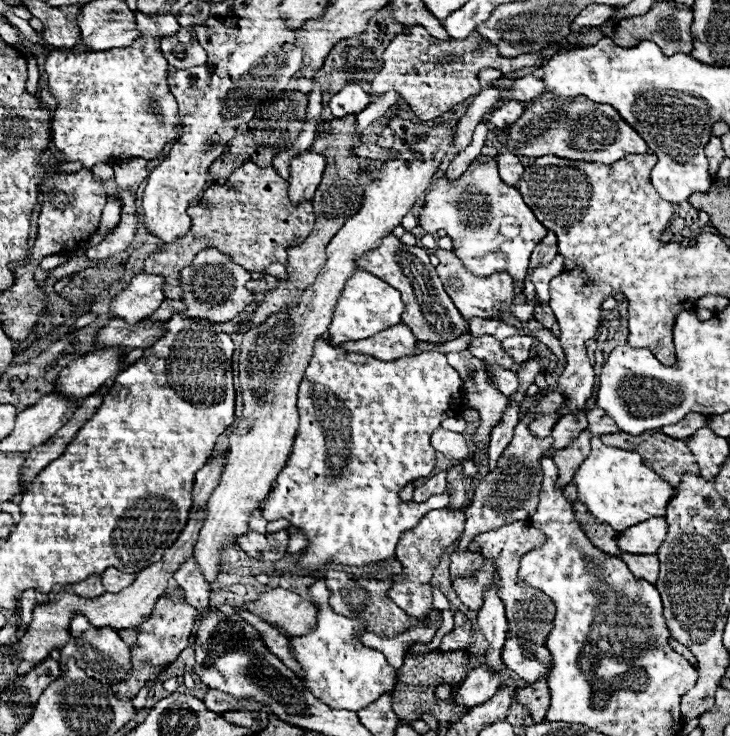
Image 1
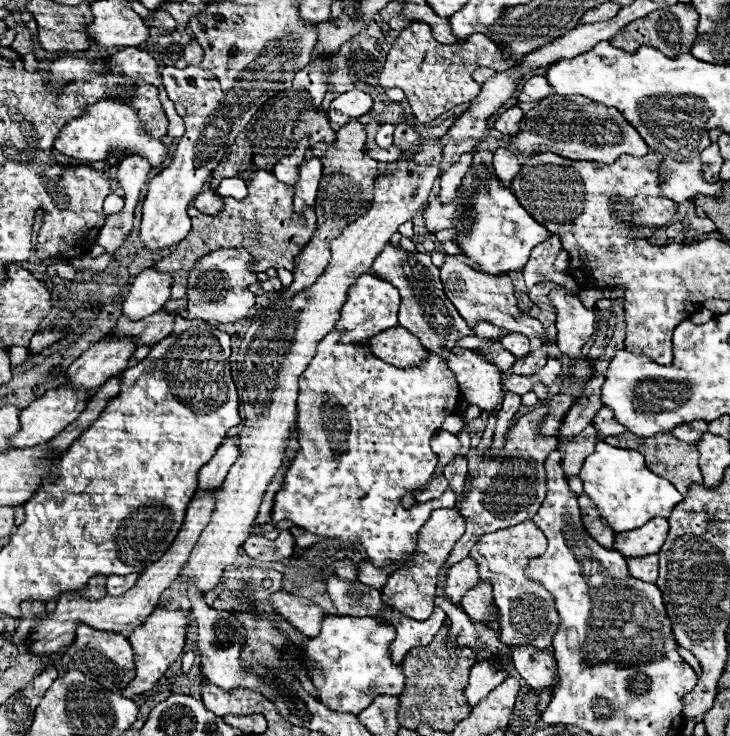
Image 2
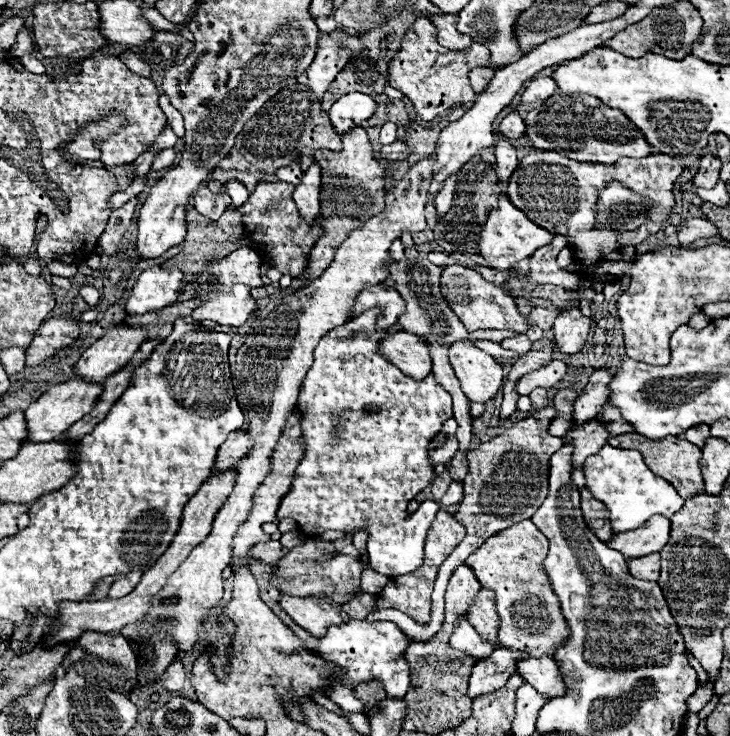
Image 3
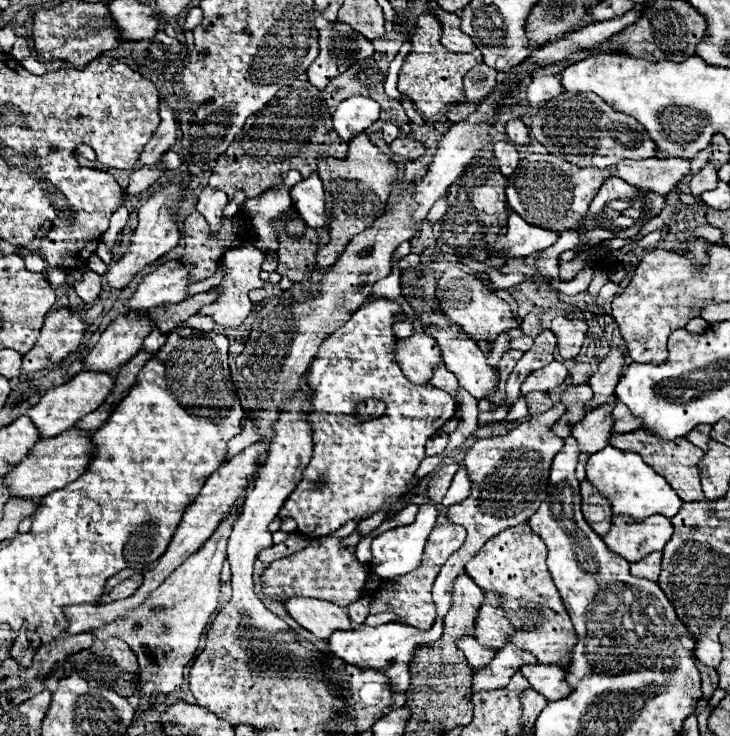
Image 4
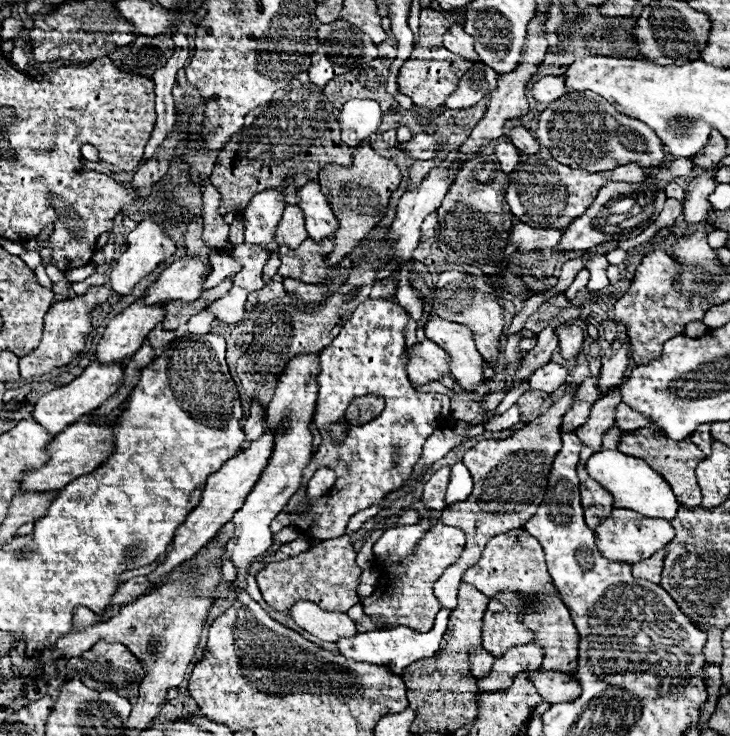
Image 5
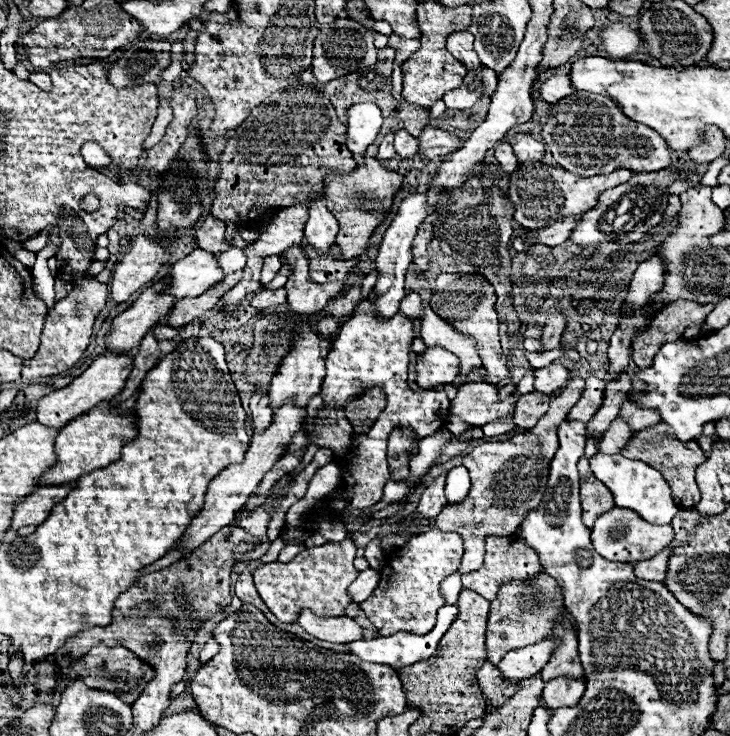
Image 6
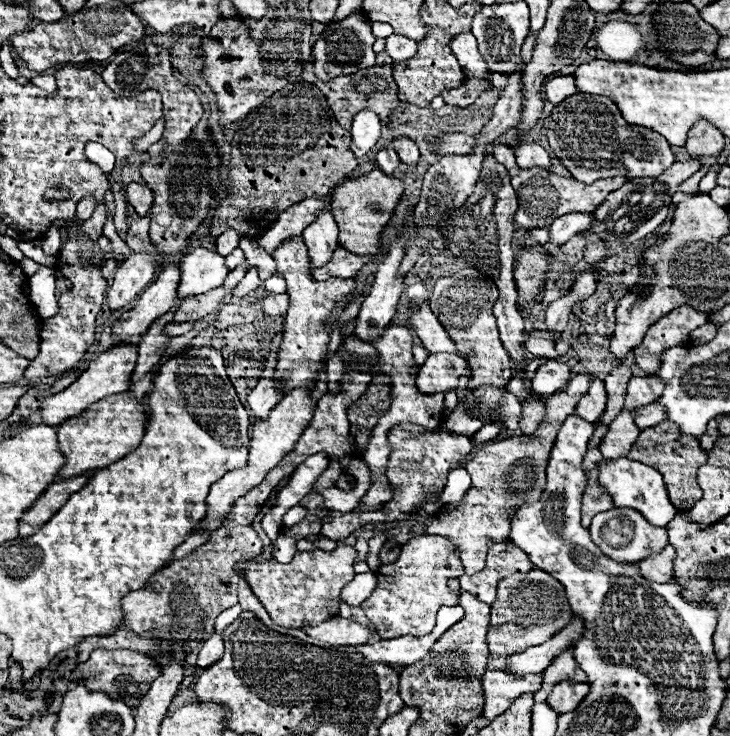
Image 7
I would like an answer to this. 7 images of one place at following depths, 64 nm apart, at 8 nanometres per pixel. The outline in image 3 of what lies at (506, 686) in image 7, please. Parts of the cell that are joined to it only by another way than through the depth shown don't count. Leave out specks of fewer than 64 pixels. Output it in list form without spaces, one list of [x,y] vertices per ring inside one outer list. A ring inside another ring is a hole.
[[[462,620],[458,626],[460,628],[456,628],[456,632],[450,636],[450,646],[456,648],[456,650],[466,652],[476,662],[482,662],[482,660],[490,658],[490,654],[494,650],[492,644],[482,642],[480,636],[476,634],[476,630],[468,624],[468,620]]]

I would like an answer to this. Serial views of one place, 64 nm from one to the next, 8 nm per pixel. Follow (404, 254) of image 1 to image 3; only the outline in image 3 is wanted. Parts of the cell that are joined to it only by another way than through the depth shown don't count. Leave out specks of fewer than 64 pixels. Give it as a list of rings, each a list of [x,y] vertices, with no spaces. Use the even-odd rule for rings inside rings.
[[[416,258],[416,260],[402,260],[402,262],[390,262],[388,264],[388,270],[390,270],[390,276],[396,280],[396,288],[400,292],[400,296],[404,298],[406,302],[406,314],[398,320],[404,330],[412,332],[412,334],[418,334],[418,336],[424,336],[428,340],[428,348],[432,352],[432,372],[436,376],[436,382],[442,386],[442,388],[448,388],[448,392],[452,394],[454,398],[454,418],[458,422],[458,432],[456,432],[456,438],[460,442],[460,448],[456,452],[456,456],[452,458],[452,462],[448,464],[448,470],[450,470],[450,476],[454,480],[462,480],[468,472],[468,466],[466,466],[466,452],[470,450],[470,436],[472,436],[472,418],[468,414],[468,408],[470,408],[470,402],[468,398],[464,396],[464,392],[460,390],[460,384],[452,372],[452,366],[448,362],[448,346],[456,340],[490,340],[492,342],[500,343],[503,339],[517,336],[518,333],[511,330],[478,330],[476,332],[466,332],[464,324],[460,324],[460,320],[454,316],[454,312],[448,308],[448,304],[444,302],[442,294],[440,294],[440,268],[434,266],[428,258]]]

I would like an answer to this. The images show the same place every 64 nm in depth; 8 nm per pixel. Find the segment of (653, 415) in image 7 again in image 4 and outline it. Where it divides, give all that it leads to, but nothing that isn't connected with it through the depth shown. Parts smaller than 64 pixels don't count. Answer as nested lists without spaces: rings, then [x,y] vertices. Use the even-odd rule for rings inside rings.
[[[616,404],[616,408],[614,408],[614,412],[612,412],[612,418],[614,418],[614,434],[616,432],[620,432],[620,434],[624,434],[624,432],[634,432],[634,430],[638,430],[638,428],[642,428],[642,424],[640,424],[640,418],[636,418],[636,416],[632,416],[632,412],[628,412],[628,408],[624,408],[624,404]]]

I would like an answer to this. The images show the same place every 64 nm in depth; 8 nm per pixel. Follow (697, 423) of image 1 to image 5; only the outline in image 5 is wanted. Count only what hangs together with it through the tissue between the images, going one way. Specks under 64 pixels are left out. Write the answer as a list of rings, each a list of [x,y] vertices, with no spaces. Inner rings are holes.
[[[708,428],[708,432],[700,432],[700,430],[696,430],[694,434],[692,434],[692,438],[690,438],[698,448],[702,448],[702,452],[708,456],[708,452],[710,452],[710,444],[712,444],[712,436],[710,436],[710,428]]]

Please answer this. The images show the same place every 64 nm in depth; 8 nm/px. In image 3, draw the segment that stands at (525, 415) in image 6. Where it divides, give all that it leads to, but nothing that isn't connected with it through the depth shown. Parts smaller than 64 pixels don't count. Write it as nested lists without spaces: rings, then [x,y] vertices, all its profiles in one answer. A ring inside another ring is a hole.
[[[536,388],[534,392],[530,392],[530,400],[532,400],[532,410],[534,412],[538,412],[538,408],[546,408],[550,402],[548,402],[548,394],[546,394],[546,390],[542,390],[542,388]]]

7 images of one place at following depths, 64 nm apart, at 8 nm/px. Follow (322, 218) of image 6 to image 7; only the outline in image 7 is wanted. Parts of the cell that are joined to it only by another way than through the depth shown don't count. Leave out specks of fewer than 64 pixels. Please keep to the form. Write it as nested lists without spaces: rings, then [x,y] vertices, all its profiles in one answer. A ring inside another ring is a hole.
[[[328,210],[304,230],[304,242],[308,248],[310,268],[320,268],[332,260],[332,254],[338,248],[338,226]]]

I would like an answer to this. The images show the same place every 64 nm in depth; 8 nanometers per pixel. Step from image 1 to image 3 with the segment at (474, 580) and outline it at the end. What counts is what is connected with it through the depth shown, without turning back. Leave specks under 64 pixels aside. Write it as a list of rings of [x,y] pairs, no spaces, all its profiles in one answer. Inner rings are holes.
[[[482,588],[478,592],[476,602],[470,608],[468,622],[476,628],[480,638],[484,642],[498,642],[498,628],[500,628],[500,616],[496,612],[496,596],[492,590]]]

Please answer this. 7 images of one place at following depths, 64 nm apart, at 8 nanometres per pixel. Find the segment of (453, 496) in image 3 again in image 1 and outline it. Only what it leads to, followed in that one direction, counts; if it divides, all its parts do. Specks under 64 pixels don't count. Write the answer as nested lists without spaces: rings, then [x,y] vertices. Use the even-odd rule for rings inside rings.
[[[356,270],[354,276],[346,282],[342,296],[336,304],[332,324],[328,328],[328,340],[332,344],[344,344],[352,340],[364,340],[368,336],[374,336],[376,332],[400,324],[400,314],[404,310],[404,302],[400,298],[400,292],[392,288],[388,282],[382,278],[366,272],[366,270]],[[318,340],[314,356],[310,360],[310,366],[304,372],[304,378],[300,382],[300,392],[298,392],[298,414],[300,414],[300,426],[298,426],[298,436],[294,442],[294,450],[286,462],[286,466],[282,468],[282,472],[278,474],[270,494],[266,496],[266,500],[262,502],[260,510],[262,516],[270,522],[270,520],[280,520],[286,518],[290,520],[292,526],[298,526],[306,536],[308,536],[308,546],[306,552],[300,556],[300,566],[302,568],[322,568],[326,562],[334,562],[334,564],[342,564],[342,566],[366,566],[366,564],[374,564],[374,562],[382,562],[394,556],[396,546],[400,542],[402,532],[406,532],[408,528],[414,528],[416,522],[424,516],[424,512],[436,510],[436,508],[446,508],[450,502],[448,494],[438,494],[434,498],[428,498],[422,504],[416,502],[402,502],[398,492],[408,484],[414,482],[418,478],[426,478],[434,466],[436,466],[436,452],[430,446],[430,436],[432,432],[440,426],[442,420],[450,418],[450,416],[458,416],[462,408],[462,392],[460,392],[460,378],[458,372],[448,366],[446,356],[440,352],[428,352],[428,354],[418,354],[412,358],[404,358],[400,362],[382,362],[378,358],[372,358],[368,354],[356,354],[356,352],[346,352],[346,350],[338,350],[336,346],[328,344],[326,340]]]

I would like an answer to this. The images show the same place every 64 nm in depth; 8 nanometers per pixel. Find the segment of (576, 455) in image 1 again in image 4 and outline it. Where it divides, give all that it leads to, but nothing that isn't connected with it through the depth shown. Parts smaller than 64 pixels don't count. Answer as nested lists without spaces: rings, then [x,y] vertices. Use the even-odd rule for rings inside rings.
[[[606,402],[602,406],[592,408],[580,424],[572,428],[572,436],[578,440],[580,452],[592,454],[600,452],[608,444],[608,436],[612,430],[612,408],[616,402]]]

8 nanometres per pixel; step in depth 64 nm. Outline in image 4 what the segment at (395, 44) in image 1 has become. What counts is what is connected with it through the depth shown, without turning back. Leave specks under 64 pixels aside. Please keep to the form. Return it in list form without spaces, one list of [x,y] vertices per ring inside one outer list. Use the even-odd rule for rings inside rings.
[[[424,12],[412,34],[412,52],[406,56],[404,66],[398,76],[398,90],[400,94],[408,96],[414,106],[424,112],[426,118],[432,118],[440,110],[450,108],[452,100],[462,100],[462,78],[468,68],[474,68],[482,62],[480,50],[472,54],[452,54],[440,44],[440,20],[432,16],[432,12]]]

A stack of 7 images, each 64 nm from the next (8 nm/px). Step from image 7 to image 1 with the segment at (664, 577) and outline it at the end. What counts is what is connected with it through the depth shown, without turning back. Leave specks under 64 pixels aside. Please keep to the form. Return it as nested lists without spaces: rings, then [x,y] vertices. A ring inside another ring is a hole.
[[[620,554],[620,558],[628,564],[630,572],[636,578],[646,580],[650,584],[656,584],[656,578],[658,578],[658,556],[652,556],[652,554],[644,554],[644,556]]]

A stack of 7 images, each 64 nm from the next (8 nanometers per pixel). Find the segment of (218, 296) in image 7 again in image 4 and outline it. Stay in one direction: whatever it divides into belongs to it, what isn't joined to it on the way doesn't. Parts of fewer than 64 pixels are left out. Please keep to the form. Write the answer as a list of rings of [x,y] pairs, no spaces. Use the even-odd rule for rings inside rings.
[[[208,290],[208,292],[202,292],[202,294],[196,294],[190,300],[184,300],[180,304],[168,304],[164,308],[152,308],[146,314],[154,320],[156,328],[160,328],[164,334],[168,334],[170,330],[182,326],[190,316],[198,314],[198,310],[204,304],[212,304],[216,300],[216,296],[220,296],[220,292]]]

